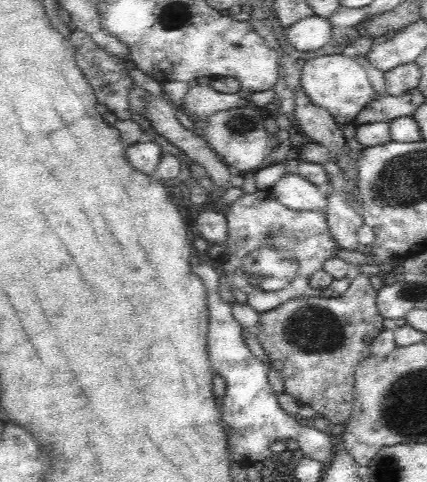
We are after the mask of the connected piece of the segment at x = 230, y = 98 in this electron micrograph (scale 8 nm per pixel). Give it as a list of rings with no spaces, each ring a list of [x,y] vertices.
[[[196,85],[189,88],[183,107],[193,116],[207,116],[215,111],[232,110],[244,102],[236,93],[220,93],[212,85]]]

